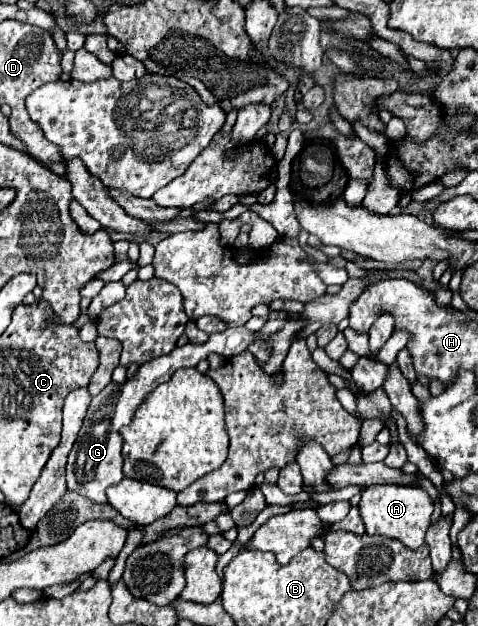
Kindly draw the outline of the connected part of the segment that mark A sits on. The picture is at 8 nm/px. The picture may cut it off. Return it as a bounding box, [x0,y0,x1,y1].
[358,484,434,550]

